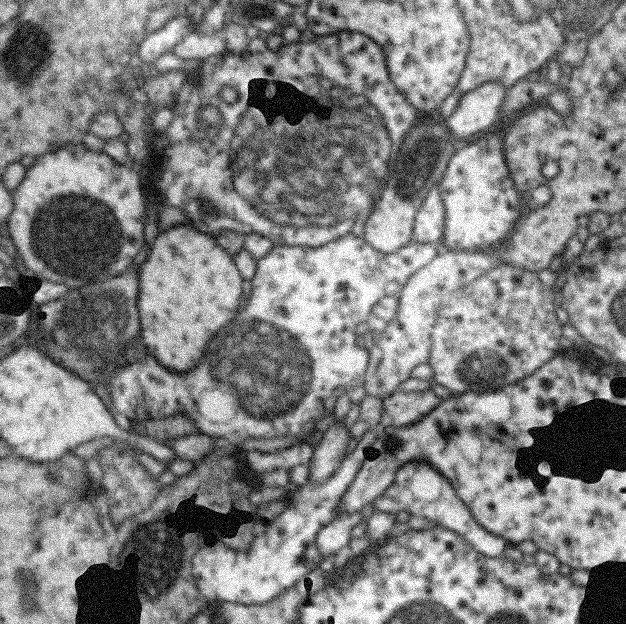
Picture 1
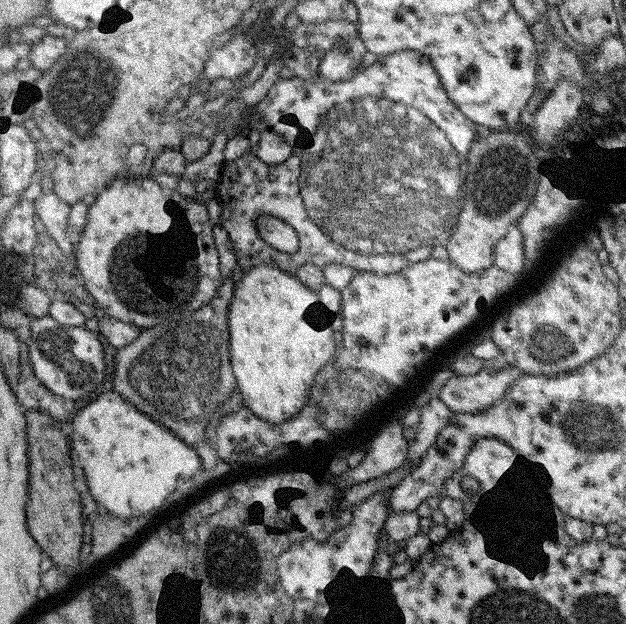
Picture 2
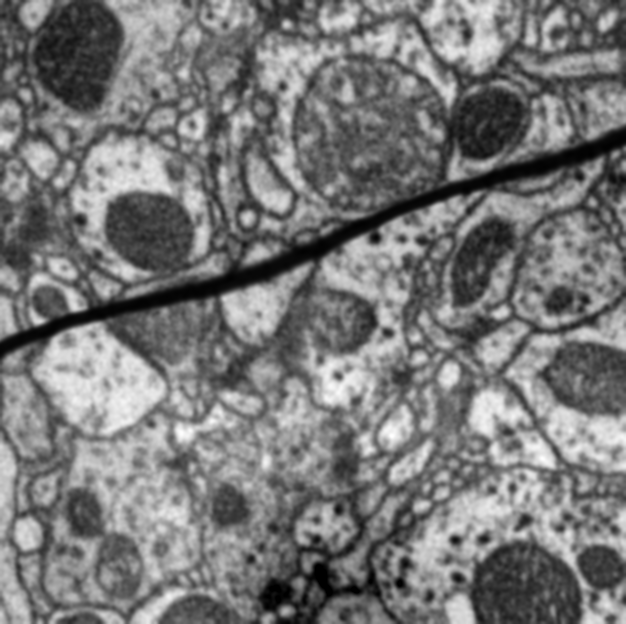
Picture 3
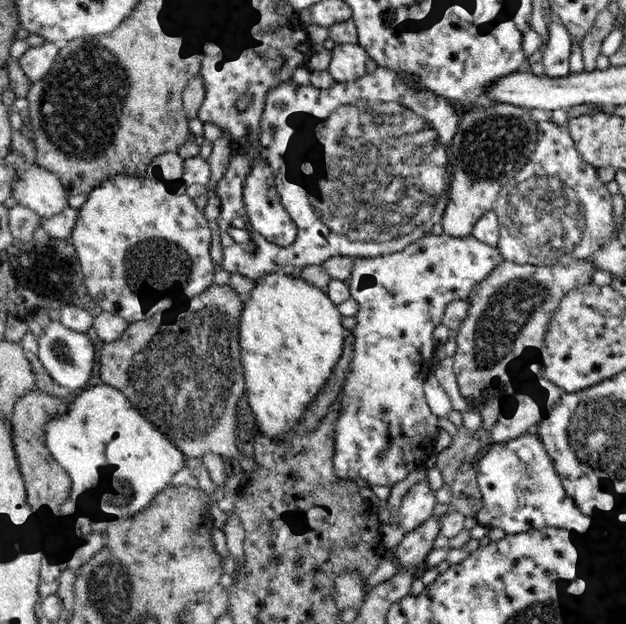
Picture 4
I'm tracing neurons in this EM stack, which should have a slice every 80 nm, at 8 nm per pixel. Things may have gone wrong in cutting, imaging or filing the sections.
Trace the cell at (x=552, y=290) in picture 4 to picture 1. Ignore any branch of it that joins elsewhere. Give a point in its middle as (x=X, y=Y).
(x=407, y=343)

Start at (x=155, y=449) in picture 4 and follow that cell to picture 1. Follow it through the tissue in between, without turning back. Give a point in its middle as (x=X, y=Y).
(x=42, y=412)

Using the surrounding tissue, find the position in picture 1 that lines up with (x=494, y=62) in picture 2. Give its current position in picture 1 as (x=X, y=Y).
(x=432, y=48)

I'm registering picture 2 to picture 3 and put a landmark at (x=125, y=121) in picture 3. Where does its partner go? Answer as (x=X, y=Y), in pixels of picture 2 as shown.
(x=130, y=166)

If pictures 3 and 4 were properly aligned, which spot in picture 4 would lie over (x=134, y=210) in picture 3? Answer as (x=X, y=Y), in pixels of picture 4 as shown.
(x=141, y=251)

